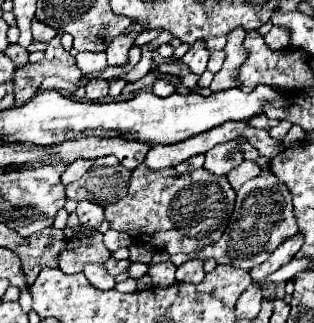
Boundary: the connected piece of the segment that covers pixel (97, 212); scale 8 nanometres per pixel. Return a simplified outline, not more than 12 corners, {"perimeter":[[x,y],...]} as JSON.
{"perimeter":[[83,200],[77,216],[83,226],[97,228],[103,222],[103,206]]}

